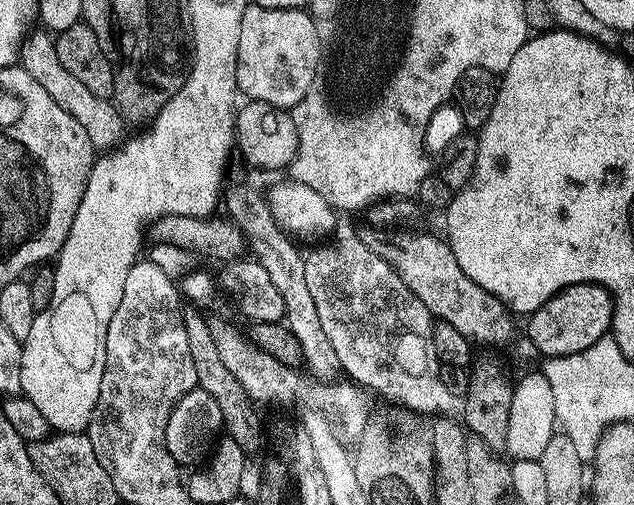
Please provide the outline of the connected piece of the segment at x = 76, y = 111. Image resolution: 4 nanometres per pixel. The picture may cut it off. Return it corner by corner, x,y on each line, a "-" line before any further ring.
37,30
27,36
28,34
22,39
17,50
17,58
23,70
29,73
69,116
81,124
93,147
97,150
114,147
122,139
123,126
125,127
124,119
115,104
108,98
94,95
81,80
74,78
62,67
54,39
46,31

